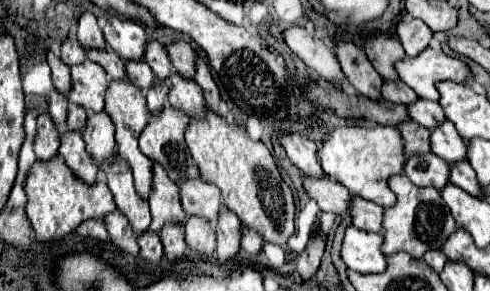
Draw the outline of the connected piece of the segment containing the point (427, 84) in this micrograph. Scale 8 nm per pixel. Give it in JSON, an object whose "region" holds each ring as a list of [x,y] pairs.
{"region":[[[426,47],[424,53],[420,53],[420,57],[416,59],[406,57],[400,63],[396,63],[396,71],[400,79],[418,93],[420,99],[428,101],[440,101],[436,83],[448,79],[454,83],[468,85],[472,77],[472,71],[464,61],[454,59],[432,47]]]}

